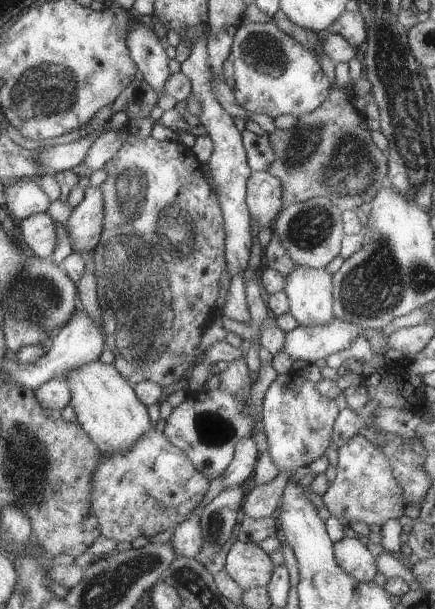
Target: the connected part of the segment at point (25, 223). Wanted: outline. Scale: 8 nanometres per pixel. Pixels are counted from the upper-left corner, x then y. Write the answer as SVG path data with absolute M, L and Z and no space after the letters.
M36 213L17 222L25 245L41 259L50 258L55 248L55 223L46 213Z

